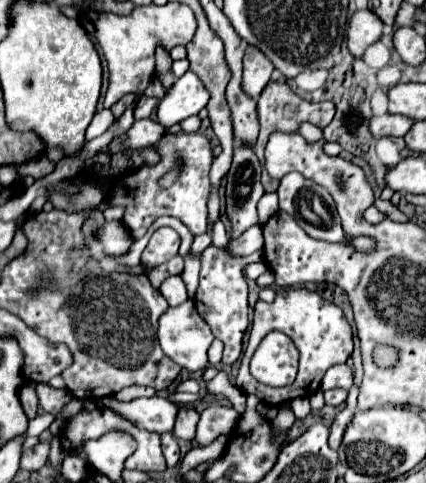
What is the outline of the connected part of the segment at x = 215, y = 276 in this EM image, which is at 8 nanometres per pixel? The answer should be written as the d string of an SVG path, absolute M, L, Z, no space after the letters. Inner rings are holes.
M208 246L202 254L202 268L200 268L200 286L194 296L194 304L202 320L210 326L212 334L224 342L224 364L234 364L242 350L242 336L248 328L248 284L242 274L244 266L249 263L263 261L263 249L245 257L228 256L228 252Z

